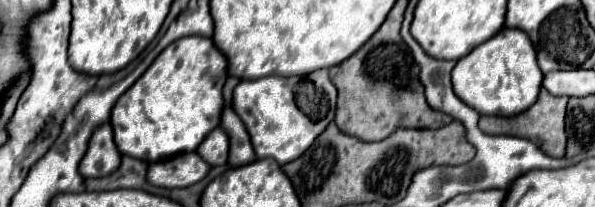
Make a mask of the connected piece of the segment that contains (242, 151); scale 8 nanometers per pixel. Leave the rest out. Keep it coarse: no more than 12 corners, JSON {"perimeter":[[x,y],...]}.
{"perimeter":[[230,106],[222,110],[222,130],[230,140],[228,166],[256,160],[250,136]]}

